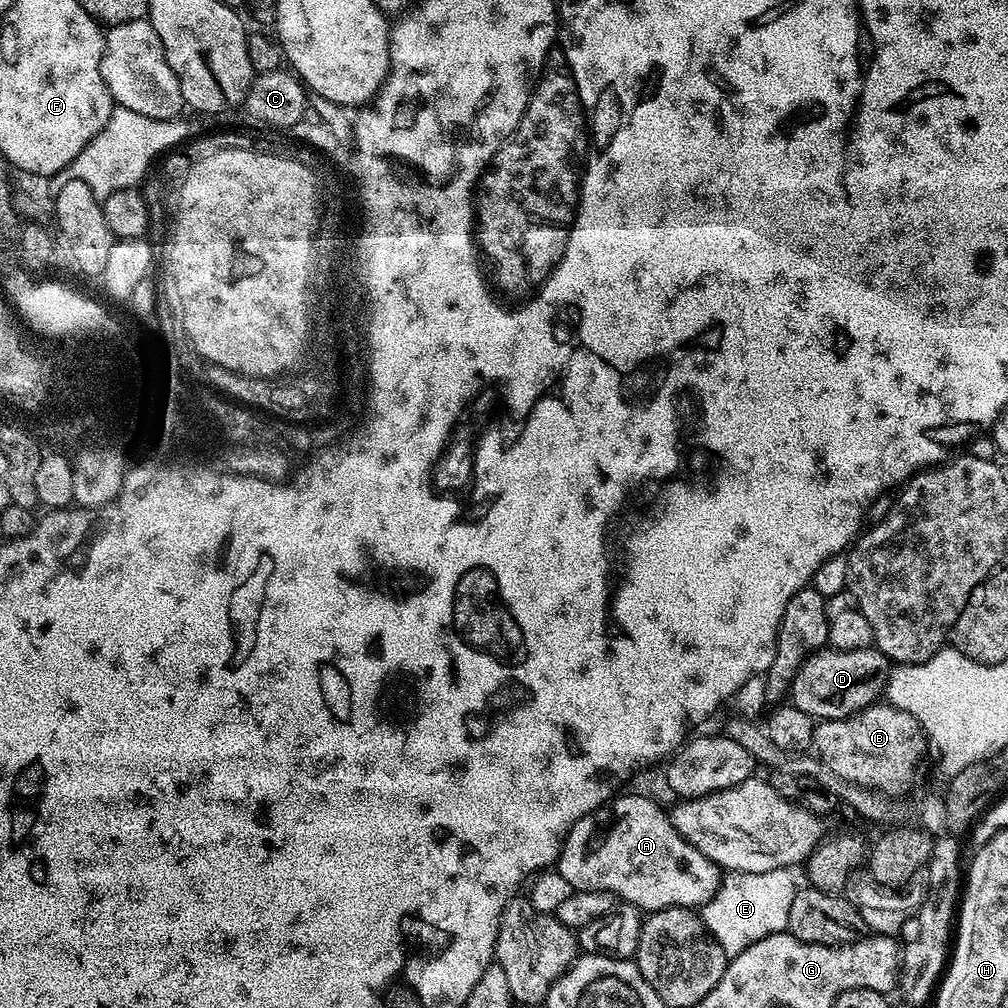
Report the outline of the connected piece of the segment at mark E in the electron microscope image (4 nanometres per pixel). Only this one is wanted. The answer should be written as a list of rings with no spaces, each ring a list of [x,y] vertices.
[[[786,868],[766,870],[762,874],[753,872],[728,872],[720,881],[717,892],[709,901],[702,905],[702,921],[708,935],[716,941],[725,956],[731,958],[742,954],[742,950],[749,948],[754,942],[766,938],[770,934],[778,934],[787,929],[790,904],[794,901],[797,890]]]

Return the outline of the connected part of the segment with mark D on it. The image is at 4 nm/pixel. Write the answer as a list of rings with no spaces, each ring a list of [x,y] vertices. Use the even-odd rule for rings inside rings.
[[[874,646],[858,649],[825,647],[806,657],[794,674],[790,702],[817,721],[837,720],[877,703],[876,696],[885,691],[890,661]]]

